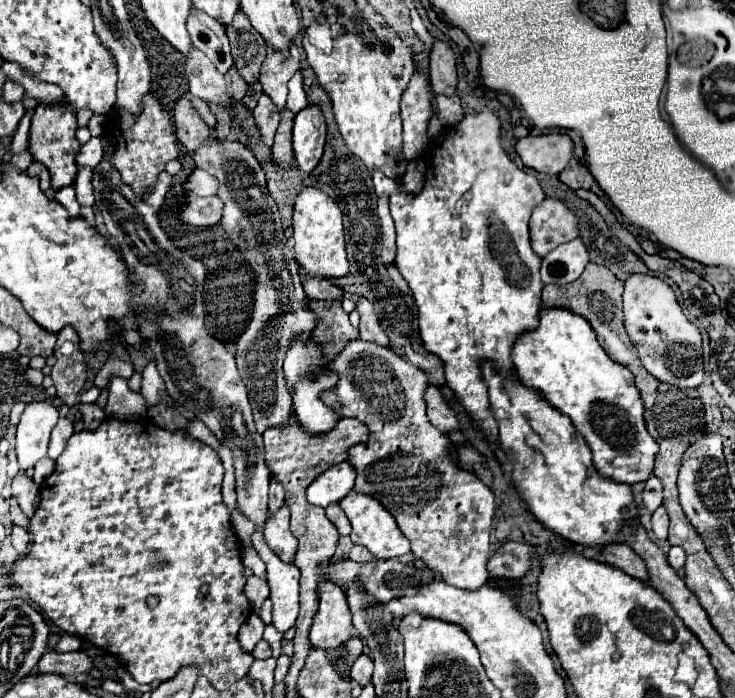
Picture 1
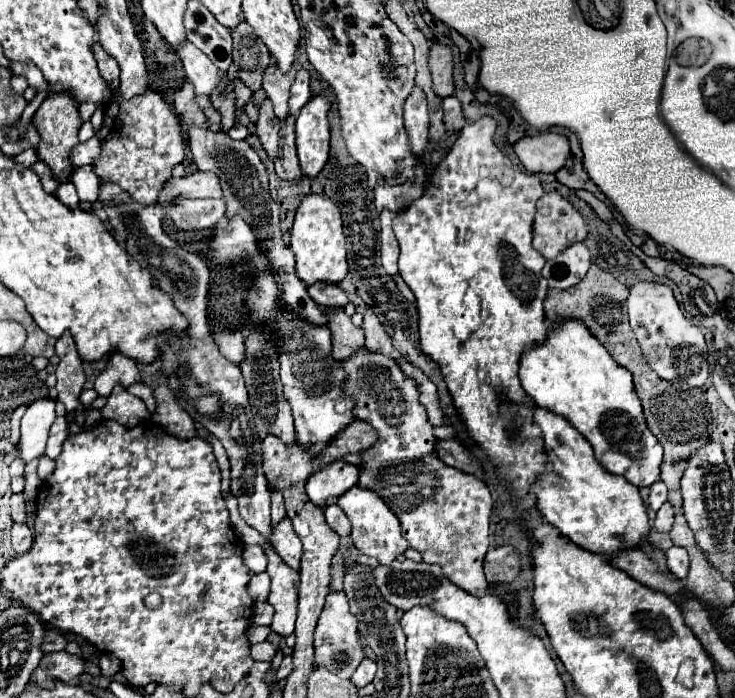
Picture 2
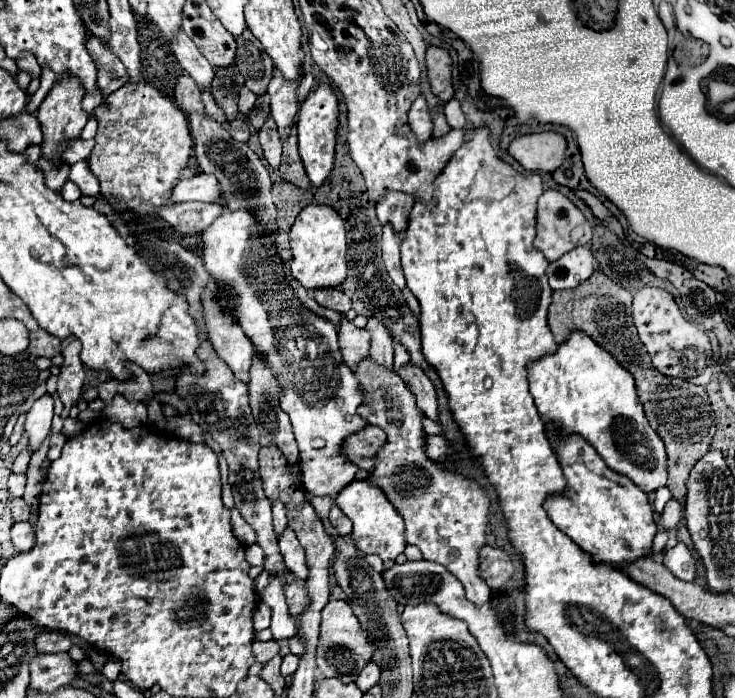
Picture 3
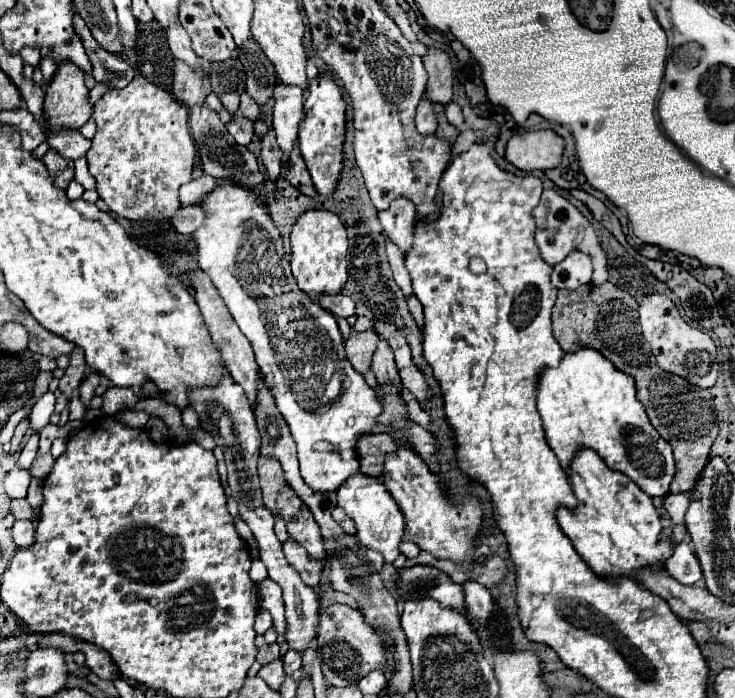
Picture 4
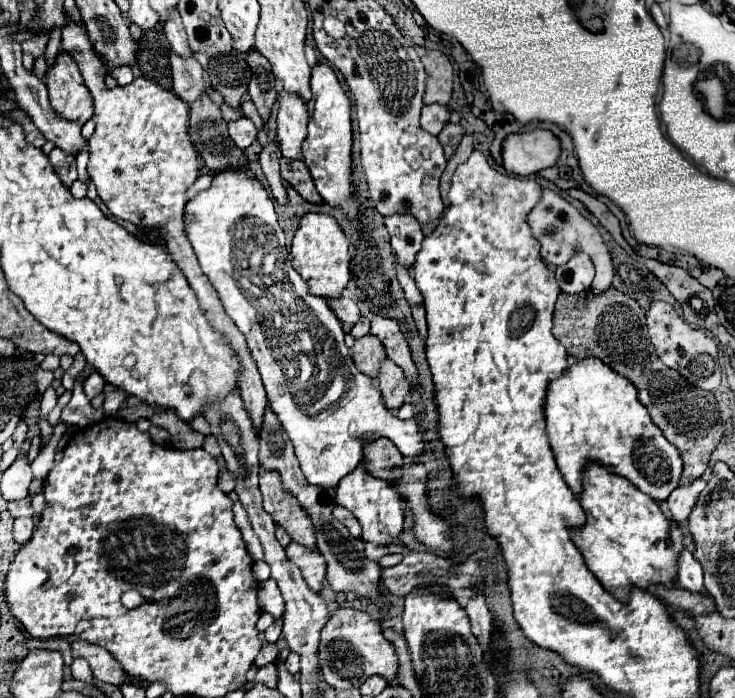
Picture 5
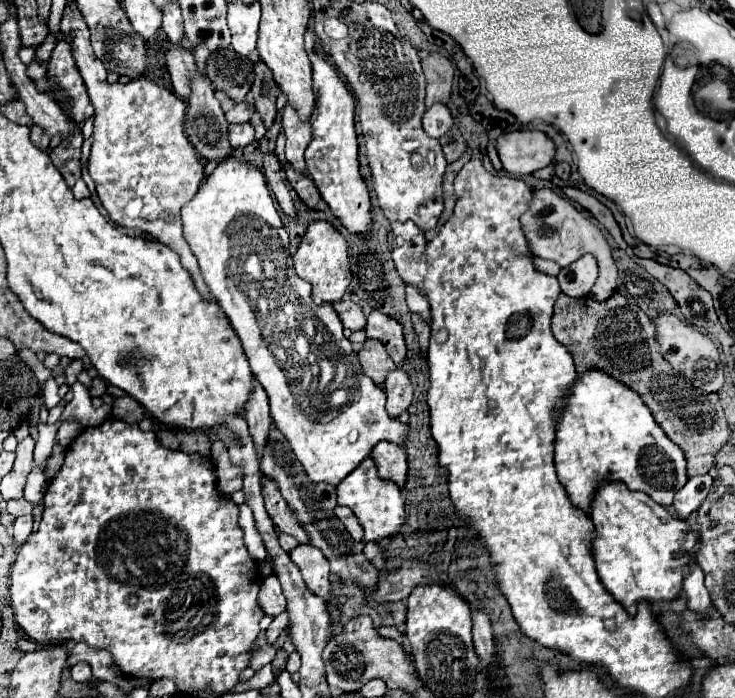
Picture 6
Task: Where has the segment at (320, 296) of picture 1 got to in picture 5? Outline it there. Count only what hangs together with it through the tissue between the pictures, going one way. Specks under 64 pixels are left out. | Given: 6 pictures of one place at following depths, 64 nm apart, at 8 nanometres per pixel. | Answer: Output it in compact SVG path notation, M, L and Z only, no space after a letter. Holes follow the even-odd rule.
M332 298L332 300L328 300L328 306L336 312L336 316L344 324L354 326L360 320L360 310L358 310L356 302L350 300L350 298Z

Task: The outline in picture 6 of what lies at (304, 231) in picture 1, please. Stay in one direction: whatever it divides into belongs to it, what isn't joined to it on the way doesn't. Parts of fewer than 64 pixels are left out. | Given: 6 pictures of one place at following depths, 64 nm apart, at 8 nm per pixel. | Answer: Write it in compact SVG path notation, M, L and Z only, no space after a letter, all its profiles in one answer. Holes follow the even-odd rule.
M310 222L308 232L304 234L296 254L294 254L296 274L312 284L312 300L314 304L334 304L340 302L344 292L350 286L352 272L348 262L348 246L344 236L330 222Z

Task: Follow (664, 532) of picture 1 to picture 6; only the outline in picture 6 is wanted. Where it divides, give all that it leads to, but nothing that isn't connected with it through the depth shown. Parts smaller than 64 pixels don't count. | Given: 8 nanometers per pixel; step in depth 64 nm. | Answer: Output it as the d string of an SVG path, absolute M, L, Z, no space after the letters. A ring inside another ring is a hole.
M692 476L688 484L674 496L674 510L678 518L688 518L694 510L700 508L700 504L706 500L708 492L712 488L712 476Z

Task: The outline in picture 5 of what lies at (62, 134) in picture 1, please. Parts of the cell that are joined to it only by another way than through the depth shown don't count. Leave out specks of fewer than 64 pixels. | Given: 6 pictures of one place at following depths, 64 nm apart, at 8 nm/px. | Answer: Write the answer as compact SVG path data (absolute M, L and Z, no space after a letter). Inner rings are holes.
M64 50L58 52L54 64L46 72L46 86L50 94L52 108L66 120L84 124L92 118L94 106L90 92L82 82L82 74L78 74L78 66Z

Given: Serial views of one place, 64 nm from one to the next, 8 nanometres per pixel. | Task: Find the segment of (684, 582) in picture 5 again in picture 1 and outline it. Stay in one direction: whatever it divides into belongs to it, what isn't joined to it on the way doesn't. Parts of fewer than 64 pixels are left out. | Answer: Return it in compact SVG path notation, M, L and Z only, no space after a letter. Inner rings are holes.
M672 546L668 552L668 564L674 570L680 570L680 568L684 568L684 562L686 562L686 552L680 546Z

